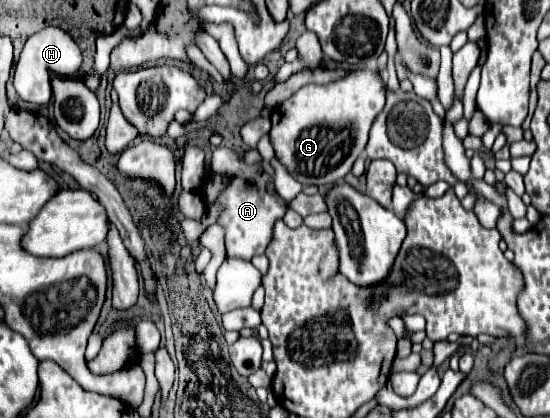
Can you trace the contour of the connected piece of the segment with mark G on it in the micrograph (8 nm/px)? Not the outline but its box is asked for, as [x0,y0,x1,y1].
[270,69,386,185]

